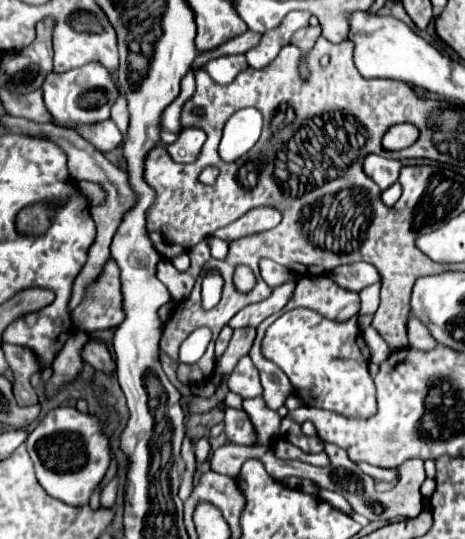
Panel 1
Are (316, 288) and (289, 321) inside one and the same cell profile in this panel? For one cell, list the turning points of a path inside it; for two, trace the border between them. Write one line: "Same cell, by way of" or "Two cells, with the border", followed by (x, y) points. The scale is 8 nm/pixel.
Two cells, with the border (283, 311), (290, 311), (301, 307), (309, 308), (320, 314), (321, 317), (340, 322), (346, 321), (348, 318), (359, 313)

